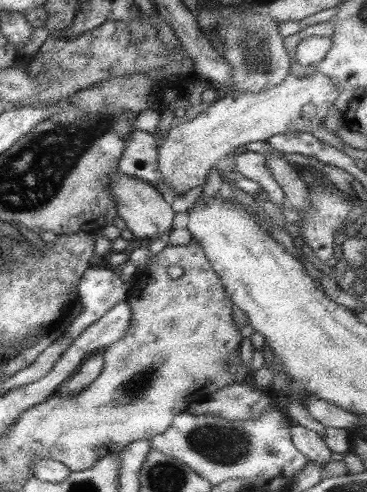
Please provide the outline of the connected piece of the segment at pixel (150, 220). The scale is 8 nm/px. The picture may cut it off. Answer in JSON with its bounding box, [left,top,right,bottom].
[109,170,174,237]

